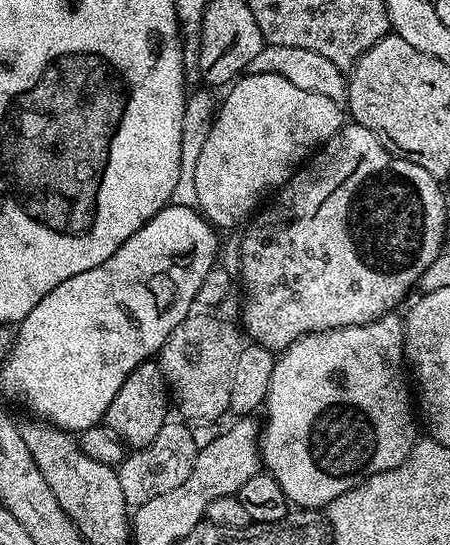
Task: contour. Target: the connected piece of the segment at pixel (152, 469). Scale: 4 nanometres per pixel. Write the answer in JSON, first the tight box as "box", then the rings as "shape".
{"box":[117,421,199,508],"shape":[[[177,421],[165,422],[160,432],[156,432],[152,444],[131,449],[122,465],[117,467],[120,488],[124,492],[127,507],[137,508],[148,504],[148,500],[153,500],[188,480],[192,473],[192,464],[196,464],[199,448],[193,440],[191,427],[185,421]]]}

